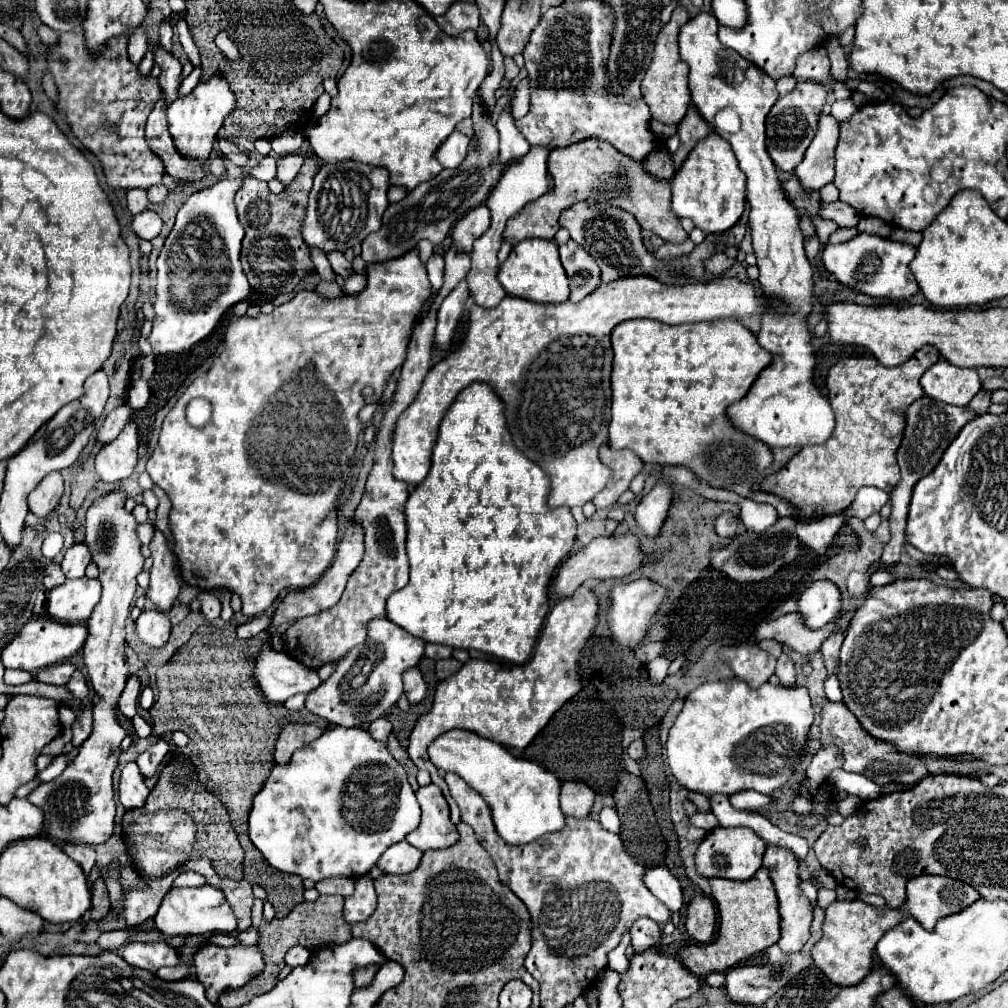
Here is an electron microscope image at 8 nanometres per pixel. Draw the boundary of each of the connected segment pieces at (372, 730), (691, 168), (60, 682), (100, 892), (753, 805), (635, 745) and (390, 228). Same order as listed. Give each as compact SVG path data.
M379 718L377 722L369 724L369 734L375 740L379 740L379 742L385 742L387 736L389 736L389 732L391 732L391 722L387 718Z
M711 132L701 142L697 142L697 146L689 152L689 158L669 182L673 214L691 218L705 234L729 230L745 210L745 174L739 170L729 142L717 132Z
M65 662L65 664L55 664L55 666L47 666L47 668L41 668L37 674L35 674L35 680L39 682L47 682L47 684L57 684L57 686L65 686L71 678L71 674L75 672L75 666Z
M97 878L93 882L93 906L91 906L91 918L93 920L99 920L103 918L109 908L111 908L111 902L109 902L109 892L107 892L107 886L105 886L105 880L103 878Z
M743 790L743 792L737 792L731 796L731 804L737 810L761 810L761 808L775 804L775 798L759 794L755 790Z
M639 738L639 740L633 740L627 749L627 754L634 760L641 760L645 758L645 740Z
M479 94L475 96L475 102L473 102L471 120L473 120L475 134L471 138L467 158L461 162L459 168L441 170L435 178L411 190L403 200L389 204L383 216L381 230L369 234L361 242L363 246L361 258L365 262L385 262L391 258L399 258L405 252L413 250L417 242L423 238L431 240L433 244L439 244L451 232L451 226L457 220L461 220L469 210L473 210L475 206L483 204L483 200L487 200L489 192L499 182L505 170L505 164L499 160L499 132L495 128L491 114L483 108Z

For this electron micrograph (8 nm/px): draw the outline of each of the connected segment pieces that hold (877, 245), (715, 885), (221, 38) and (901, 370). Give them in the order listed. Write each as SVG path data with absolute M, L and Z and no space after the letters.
M857 234L847 242L825 246L821 254L823 254L825 268L841 284L851 286L857 292L863 292L867 296L901 300L901 298L913 296L919 290L913 278L913 272L909 270L909 262L915 258L915 248L905 242L893 242L873 234Z
M769 868L757 870L749 882L733 882L725 878L711 878L711 896L719 908L719 932L711 944L697 944L695 950L681 946L677 956L679 960L697 976L707 976L711 972L725 972L737 962L769 948L781 936L781 914L777 892L769 876Z
M223 30L217 34L217 38L215 38L215 44L217 44L217 48L221 50L221 54L225 54L225 58L231 62L237 62L237 58L241 56L239 54L239 50L237 50L237 46L235 46L235 42L229 38L229 34L225 34Z
M923 346L907 360L907 364L899 364L893 368L881 366L875 358L853 358L837 362L833 368L829 368L827 374L827 398L835 412L835 430L831 438L823 444L801 448L779 472L769 474L761 482L761 490L787 500L797 510L797 520L815 520L829 514L841 514L855 500L857 490L863 486L875 486L885 492L891 492L893 486L899 482L899 466L895 452L899 448L901 434L905 428L905 410L913 400L923 396L919 378L923 370L933 366L937 360L939 352L933 346Z

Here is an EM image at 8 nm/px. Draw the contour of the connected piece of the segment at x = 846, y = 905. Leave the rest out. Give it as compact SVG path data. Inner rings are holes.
M835 900L825 910L825 922L823 922L823 936L821 940L811 948L813 962L821 968L821 972L839 986L853 986L861 982L871 972L871 952L875 950L875 944L883 938L883 934L897 926L903 920L901 910L885 908L885 914L871 904L865 904L863 900Z

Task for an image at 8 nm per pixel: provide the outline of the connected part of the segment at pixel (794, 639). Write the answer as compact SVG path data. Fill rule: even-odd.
M797 612L793 614L783 614L779 618L767 618L765 622L761 622L757 626L757 630L753 630L755 640L765 640L765 638L773 638L781 644L789 644L793 650L811 656L815 650L821 648L823 640L835 630L839 618L829 622L825 628L819 630L811 630L803 624L801 616Z

